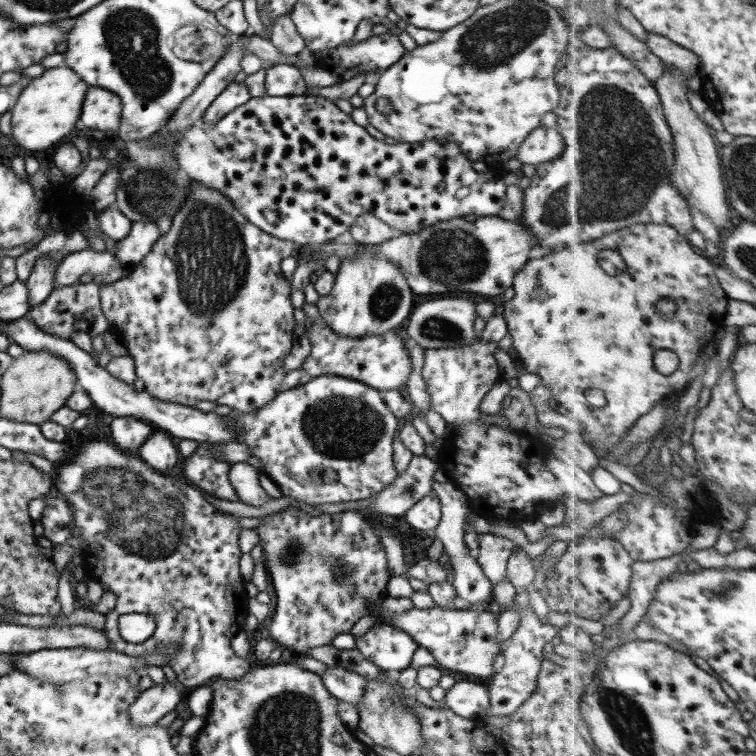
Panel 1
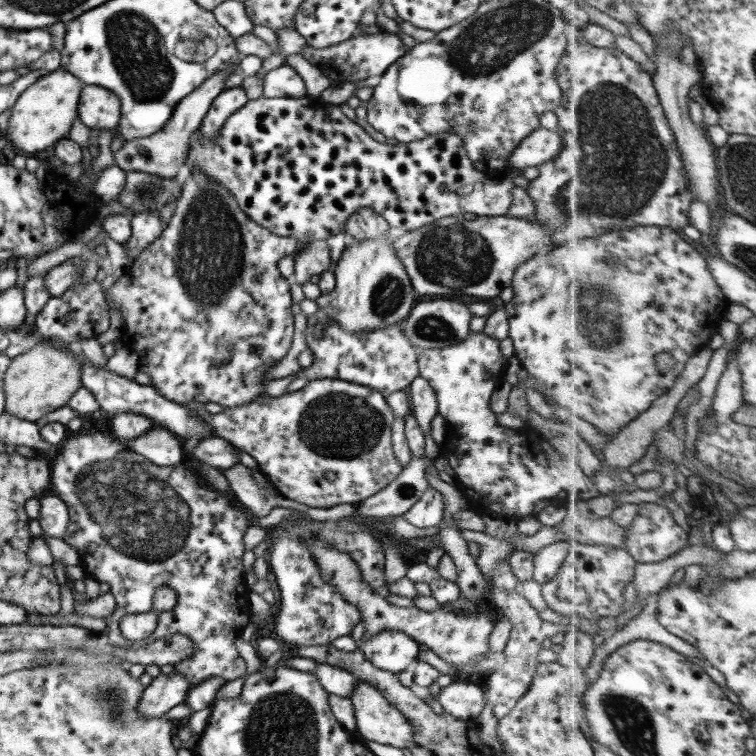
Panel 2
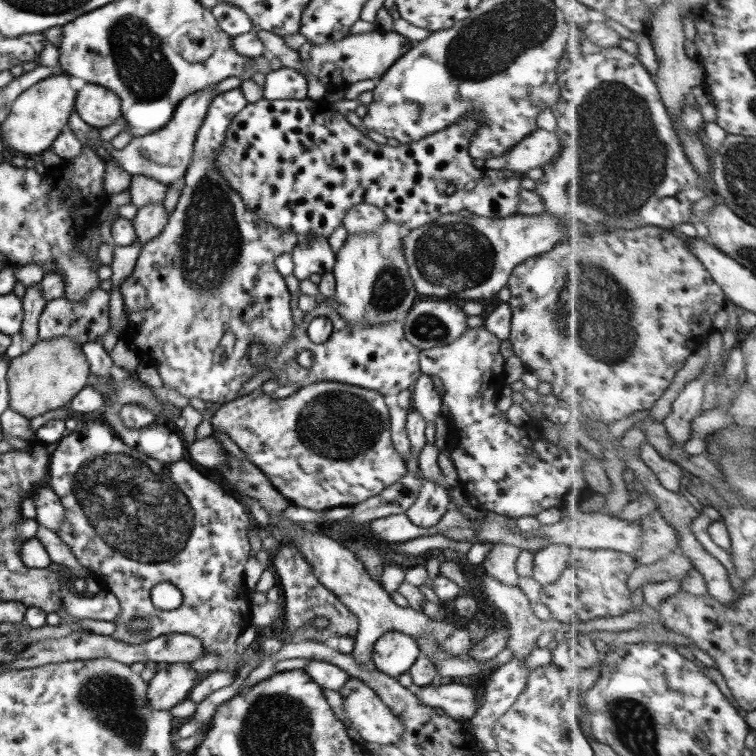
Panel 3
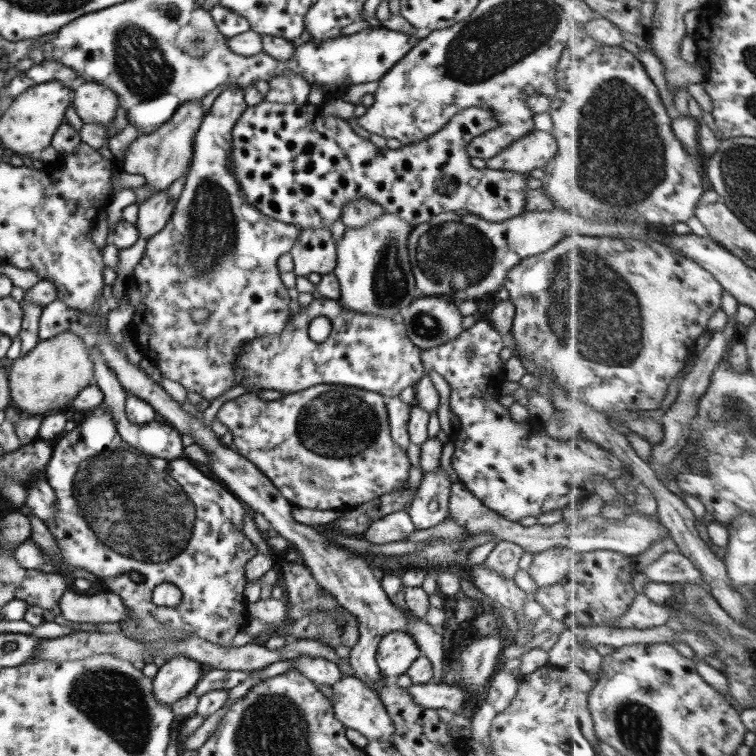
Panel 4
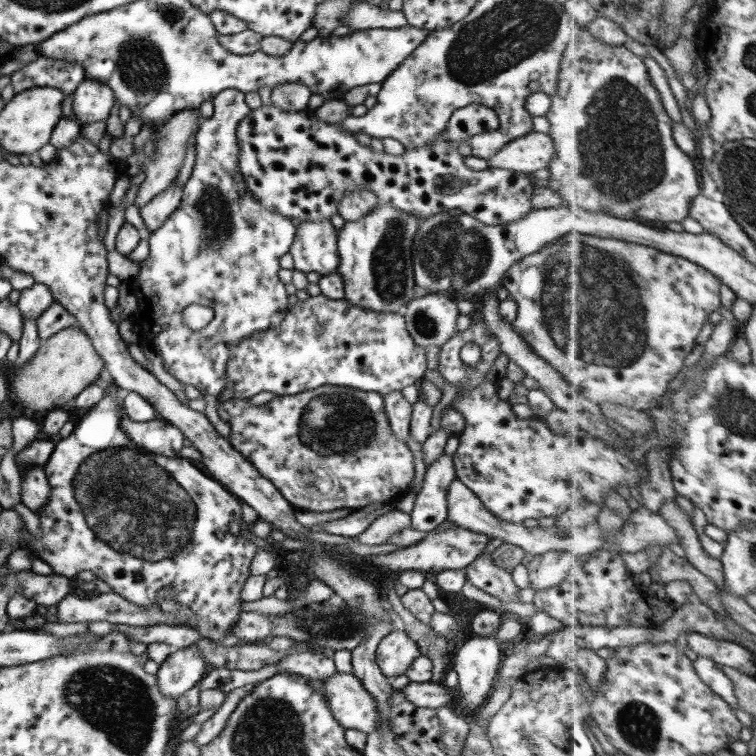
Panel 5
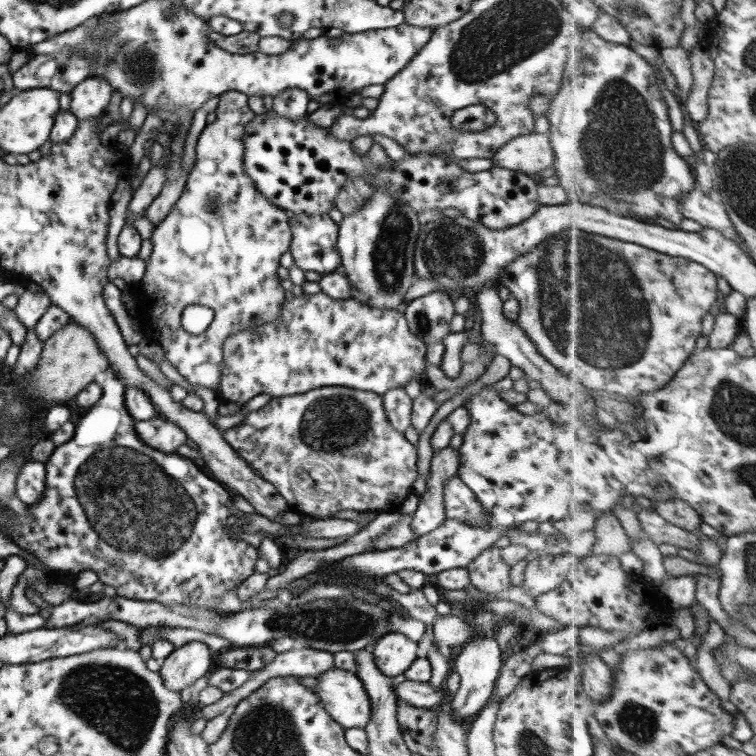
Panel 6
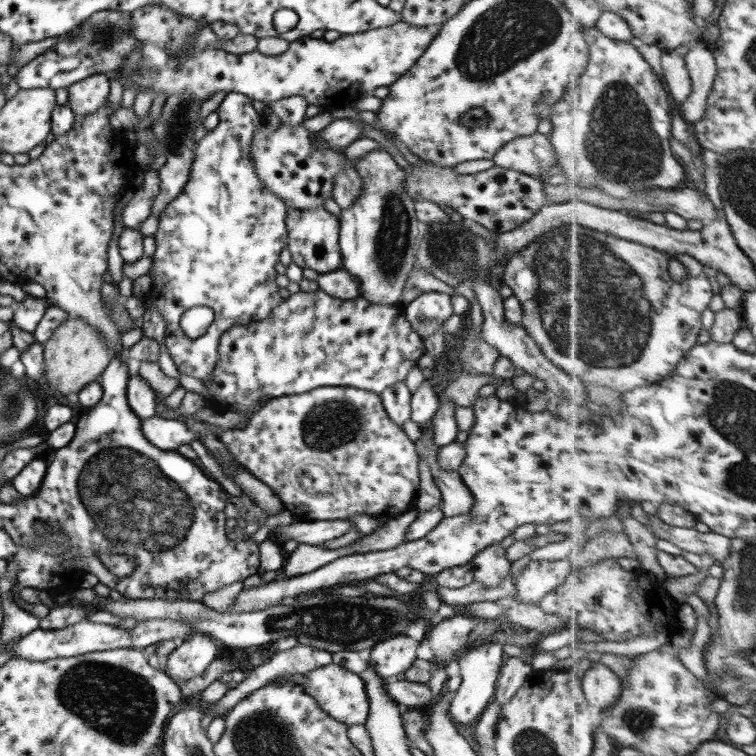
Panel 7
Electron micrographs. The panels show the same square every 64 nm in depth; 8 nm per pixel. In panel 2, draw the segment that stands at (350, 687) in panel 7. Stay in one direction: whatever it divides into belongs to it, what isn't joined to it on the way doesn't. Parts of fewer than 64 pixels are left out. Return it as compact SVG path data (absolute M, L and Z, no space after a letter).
M360 681L349 698L356 718L357 727L355 733L362 735L366 741L372 740L372 742L378 742L378 744L395 746L403 749L406 753L406 748L409 748L411 742L413 742L413 726L410 725L410 722L406 720L406 716L398 708L394 708L386 700L387 698L381 690L371 684Z

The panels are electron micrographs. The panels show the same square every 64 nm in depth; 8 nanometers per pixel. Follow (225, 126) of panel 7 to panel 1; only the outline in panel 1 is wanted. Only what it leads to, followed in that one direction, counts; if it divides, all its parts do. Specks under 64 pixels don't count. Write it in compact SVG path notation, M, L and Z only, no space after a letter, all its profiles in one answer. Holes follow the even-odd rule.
M232 81L214 102L210 104L202 119L206 124L214 126L214 124L218 124L218 120L222 120L230 112L233 112L234 108L246 104L248 100L251 100L251 96L244 81ZM192 180L191 186L188 186L186 199L174 210L170 231L160 237L151 246L150 252L138 264L128 269L121 279L109 284L103 282L99 286L102 312L110 329L121 335L128 355L134 359L136 376L144 381L144 389L154 398L164 402L194 407L200 400L210 400L210 402L229 406L240 412L254 412L274 400L285 377L282 365L284 358L292 350L295 326L293 313L295 308L290 302L291 283L285 276L282 276L281 262L291 255L296 255L298 249L299 247L291 240L270 236L252 225L235 209L233 202L221 192L208 188L197 180Z

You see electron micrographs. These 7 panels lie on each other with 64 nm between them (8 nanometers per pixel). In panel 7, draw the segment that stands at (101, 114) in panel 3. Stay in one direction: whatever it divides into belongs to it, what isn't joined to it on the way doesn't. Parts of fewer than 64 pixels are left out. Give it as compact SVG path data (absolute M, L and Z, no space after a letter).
M105 73L92 74L70 85L67 106L75 116L88 116L109 100L110 81Z

